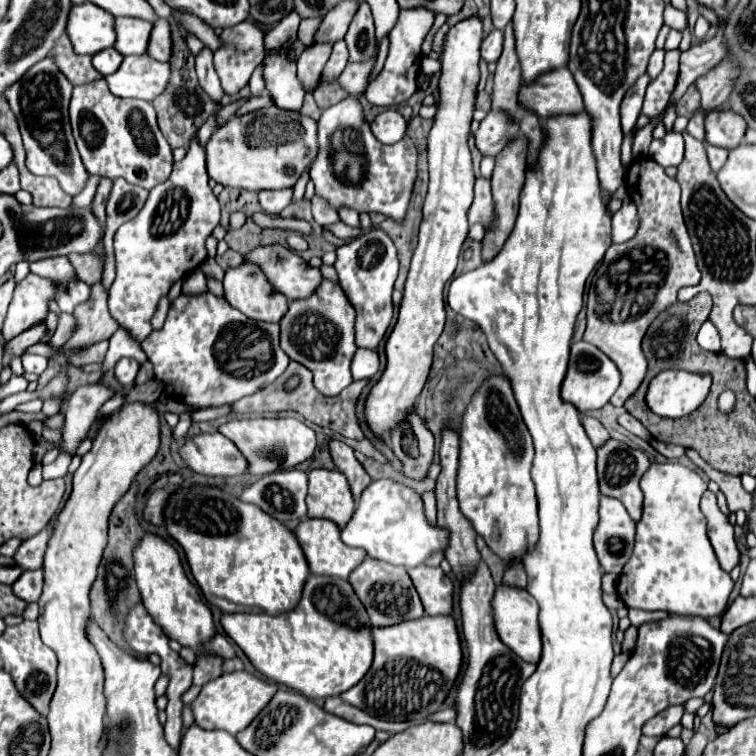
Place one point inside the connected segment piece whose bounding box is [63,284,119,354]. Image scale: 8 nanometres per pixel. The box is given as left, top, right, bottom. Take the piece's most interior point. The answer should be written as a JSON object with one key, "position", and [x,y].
{"position":[92,321]}

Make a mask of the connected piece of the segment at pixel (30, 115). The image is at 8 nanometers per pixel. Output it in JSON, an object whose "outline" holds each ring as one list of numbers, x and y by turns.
{"outline":[[45,58,37,64,33,64,21,80,17,80,13,86,5,90,5,98,11,104,11,110,15,112,23,136,23,144,27,150,27,168,33,174,41,176,57,176,61,188,77,196,87,182,87,170,83,168,83,162,79,158,71,124,69,124,69,100,71,100,73,86,69,80,55,68,53,60]]}

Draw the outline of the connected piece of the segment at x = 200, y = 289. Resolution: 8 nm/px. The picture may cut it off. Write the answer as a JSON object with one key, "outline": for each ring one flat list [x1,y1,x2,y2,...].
{"outline":[[199,268,183,278,183,294,185,296,199,296,199,294,205,294,205,292,209,292,207,278]]}

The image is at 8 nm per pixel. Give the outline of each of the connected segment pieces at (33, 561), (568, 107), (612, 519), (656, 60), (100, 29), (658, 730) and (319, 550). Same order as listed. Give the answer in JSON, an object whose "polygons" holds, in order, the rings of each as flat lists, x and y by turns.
{"polygons":[[[41,530,37,536,27,538,21,544,21,548,15,554,15,560,23,570,37,570,43,566,43,554,45,554,49,536,51,536,51,530]],[[567,68,549,70,537,76,531,84,521,84,517,102,521,110,533,112,541,120,555,114,577,114,585,108]],[[601,496,599,524,593,534,593,546,603,572,619,574,633,552,635,522,619,500]],[[655,49,651,55,647,66,647,74,651,80,655,79,661,73,664,66,664,56,664,49]],[[91,2,73,4,65,32,73,44,73,52,93,56,93,52,113,46,113,16]],[[673,706,673,708,667,708,665,712,659,712,643,726,643,734,645,736,665,736,673,726,681,722,683,712,685,712,683,706]],[[305,518,299,522,295,528,295,538,305,554,307,566,311,574,321,574,321,576,333,576,333,578,349,578,349,572,361,564,365,558,365,552,361,548,349,548,347,544,341,542,339,538,339,526,333,524,331,520,317,520,317,518]]]}

